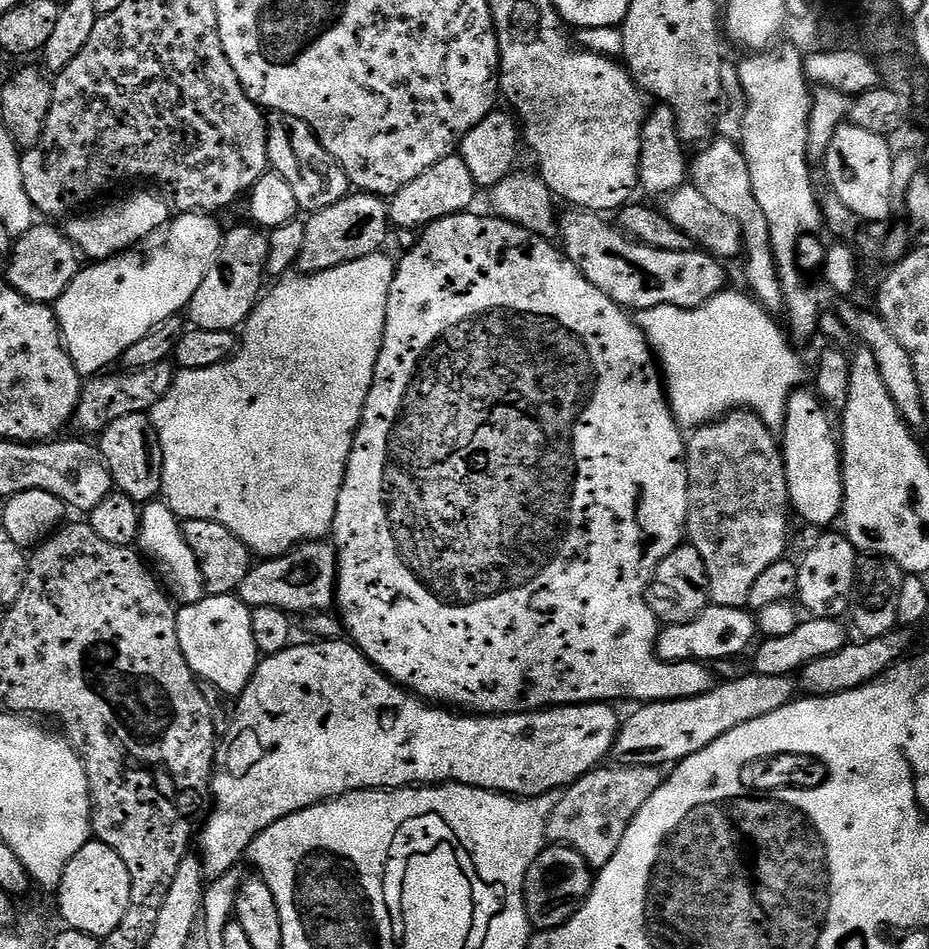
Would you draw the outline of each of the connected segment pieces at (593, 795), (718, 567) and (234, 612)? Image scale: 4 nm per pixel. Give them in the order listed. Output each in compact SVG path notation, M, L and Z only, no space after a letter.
M651 764L608 767L597 766L567 785L560 792L558 806L554 806L548 819L547 839L552 844L565 844L567 848L578 850L578 854L582 854L596 870L610 862L634 814L646 806L650 794L654 794L662 782L661 769Z
M751 410L726 412L686 440L687 543L706 562L708 599L717 608L748 608L750 589L774 562L785 559L790 503L778 436Z
M229 594L206 595L196 605L181 607L176 614L178 642L192 673L228 698L239 698L256 673L258 653L254 646L254 633L250 631L251 613L252 609L241 602L239 595Z

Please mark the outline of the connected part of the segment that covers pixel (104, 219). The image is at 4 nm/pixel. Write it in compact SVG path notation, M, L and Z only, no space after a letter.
M136 192L121 204L106 205L101 212L92 212L89 216L73 215L73 220L69 222L68 228L66 227L66 235L85 257L89 256L89 261L106 260L113 254L123 253L139 245L136 243L146 239L151 232L159 233L169 223L168 208L170 209L169 201L163 195Z

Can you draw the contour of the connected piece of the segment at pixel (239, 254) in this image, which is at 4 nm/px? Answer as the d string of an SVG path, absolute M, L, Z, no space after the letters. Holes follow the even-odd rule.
M259 227L232 228L223 233L220 249L202 278L202 286L194 294L186 309L191 327L202 330L236 332L256 308L266 281L268 238ZM260 287L261 292L260 292ZM192 319L192 320L191 320Z

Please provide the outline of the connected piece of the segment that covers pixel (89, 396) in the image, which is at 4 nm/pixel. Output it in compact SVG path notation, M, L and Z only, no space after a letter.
M171 359L154 362L154 366L119 371L97 374L83 381L80 401L74 417L75 423L80 423L82 431L99 434L110 426L110 422L114 422L118 418L126 418L126 414L151 413L152 408L158 406L158 402L162 402L162 398L166 398L170 386L176 380L177 373Z

